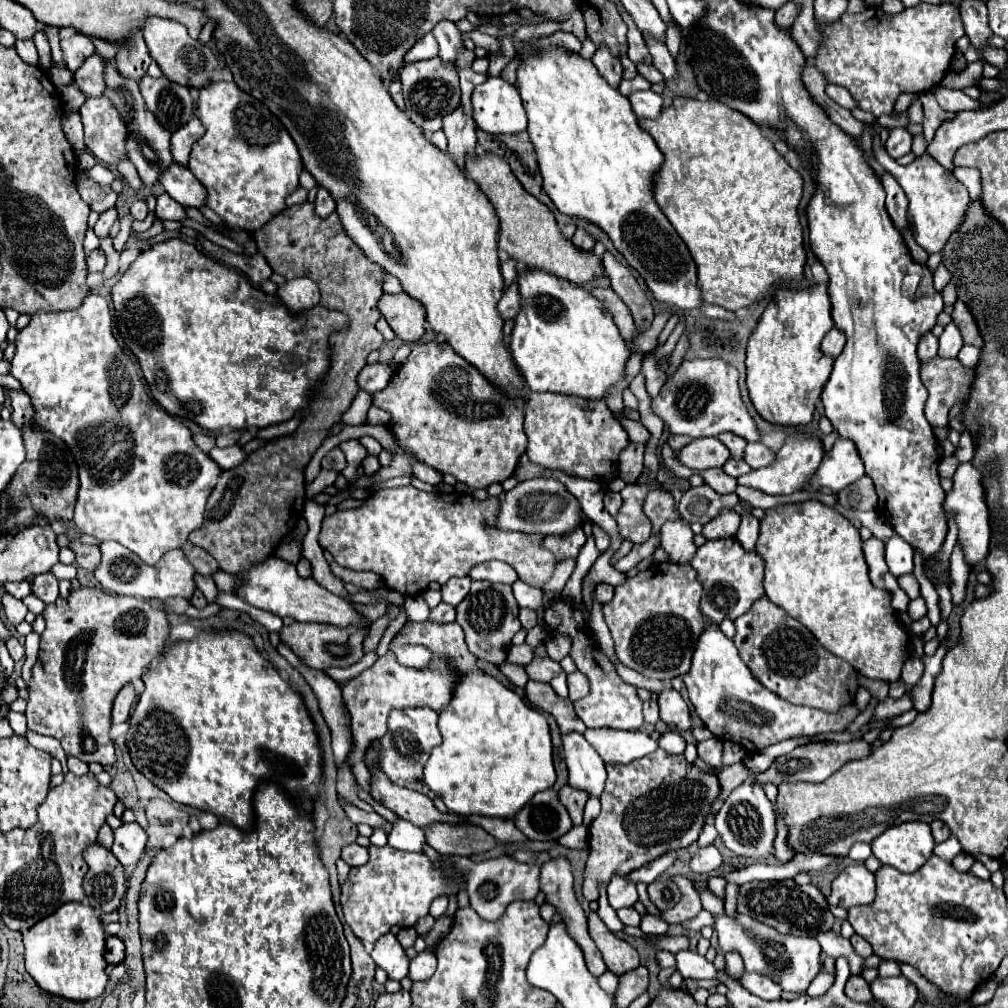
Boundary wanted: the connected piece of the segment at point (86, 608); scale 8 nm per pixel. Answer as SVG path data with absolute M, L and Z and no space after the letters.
M78 588L68 598L58 598L44 608L46 630L42 632L40 656L34 666L30 682L30 698L26 708L28 728L54 736L62 742L68 756L76 756L82 762L98 762L110 766L116 762L114 744L110 740L110 710L116 694L132 678L138 678L148 670L150 662L160 654L168 640L168 620L164 610L156 610L148 600L108 594L100 588Z

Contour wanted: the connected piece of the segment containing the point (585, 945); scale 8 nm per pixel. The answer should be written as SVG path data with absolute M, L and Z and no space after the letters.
M558 856L558 858L552 858L550 862L544 862L542 868L540 868L540 890L546 894L546 900L556 906L556 910L562 914L562 920L568 922L568 934L578 942L578 946L582 948L584 952L584 958L586 958L586 964L592 972L592 976L600 978L608 968L604 966L602 958L600 958L600 950L596 946L596 942L592 942L592 936L588 934L588 918L586 914L582 912L580 904L576 902L574 898L574 890L572 890L572 866L568 862L568 858L564 856Z

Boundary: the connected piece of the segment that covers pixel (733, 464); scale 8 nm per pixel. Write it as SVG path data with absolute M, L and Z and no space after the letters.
M730 458L725 464L724 468L722 468L726 474L730 474L732 478L738 478L738 476L742 476L743 474L748 474L752 468L746 464L746 462L736 462L735 459Z

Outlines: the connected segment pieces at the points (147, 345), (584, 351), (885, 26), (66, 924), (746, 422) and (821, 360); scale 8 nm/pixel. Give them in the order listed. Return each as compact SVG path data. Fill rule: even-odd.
M178 238L160 242L152 246L150 250L140 252L140 256L132 262L132 266L122 274L122 278L114 284L112 288L112 302L116 310L116 326L120 332L120 338L124 344L130 348L130 352L138 358L138 364L142 368L142 374L150 386L150 392L154 400L172 416L186 418L202 426L204 430L222 430L222 428L234 428L234 430L244 430L244 428L266 428L272 424L280 424L284 420L290 420L296 410L304 408L308 404L308 394L316 386L316 382L322 380L322 376L328 370L330 364L330 348L328 348L328 336L340 328L348 326L348 318L342 312L330 312L322 306L310 308L308 312L302 312L300 316L292 316L286 306L282 304L280 298L272 298L256 290L242 274L236 270L224 268L222 264L214 262L206 254L198 252L192 244L186 244Z
M528 268L518 276L520 286L520 312L514 318L510 336L512 358L522 372L532 392L558 392L582 398L604 398L604 392L624 376L624 364L628 360L628 344L620 336L612 316L604 310L602 302L588 290L562 280L554 274Z
M926 4L906 8L900 14L886 14L880 6L868 6L860 14L844 12L832 26L820 26L820 46L814 56L814 66L826 76L830 84L844 86L856 100L858 106L876 118L894 112L894 102L900 94L922 94L932 90L950 68L954 56L954 46L960 36L964 36L964 26L960 12L952 4Z
M68 902L48 918L36 922L24 934L26 970L42 990L68 1000L92 1000L104 994L108 976L104 972L106 934L94 908L84 902Z
M720 358L684 360L676 376L668 380L660 394L652 400L652 412L662 418L672 434L684 434L696 439L732 432L748 442L760 441L756 422L740 396L738 370Z
M826 282L798 290L778 288L762 312L748 340L746 384L752 404L768 422L798 426L812 420L816 400L830 378L834 362L820 350L822 338L828 334L828 328L834 326L830 312Z

